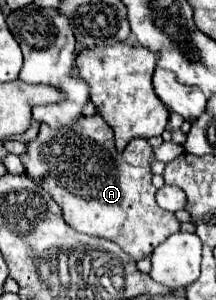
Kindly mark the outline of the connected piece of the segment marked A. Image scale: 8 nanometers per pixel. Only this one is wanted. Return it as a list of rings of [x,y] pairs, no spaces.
[[[92,115],[60,129],[42,123],[40,133],[26,147],[26,153],[20,155],[24,173],[56,199],[72,229],[118,243],[132,261],[148,257],[168,235],[178,231],[180,223],[174,213],[158,207],[154,199],[156,187],[150,173],[154,155],[146,139],[132,139],[122,153],[112,157],[112,129],[100,115]]]

